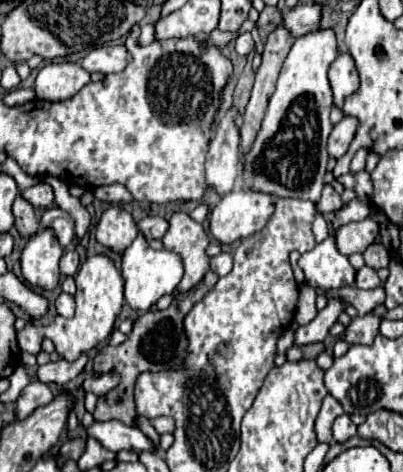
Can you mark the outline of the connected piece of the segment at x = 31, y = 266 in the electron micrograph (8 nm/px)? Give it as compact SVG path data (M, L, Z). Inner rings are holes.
M41 229L31 237L21 253L23 277L29 285L43 291L53 291L59 285L59 259L63 249L51 229Z

